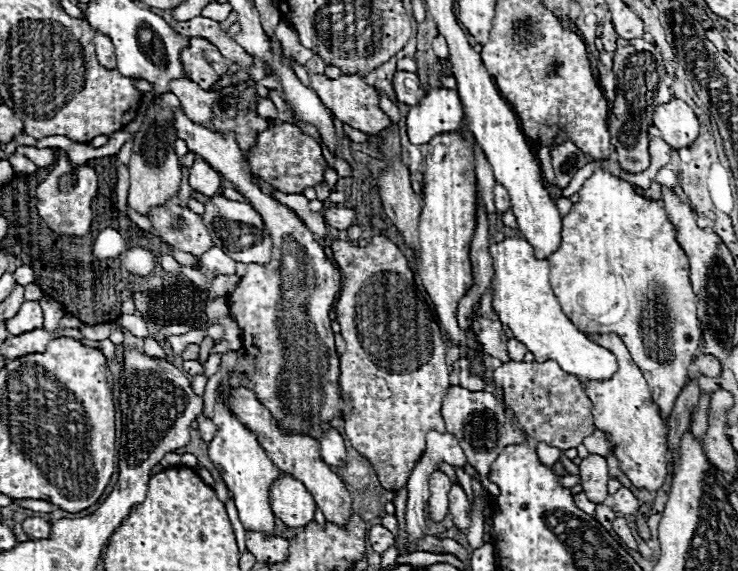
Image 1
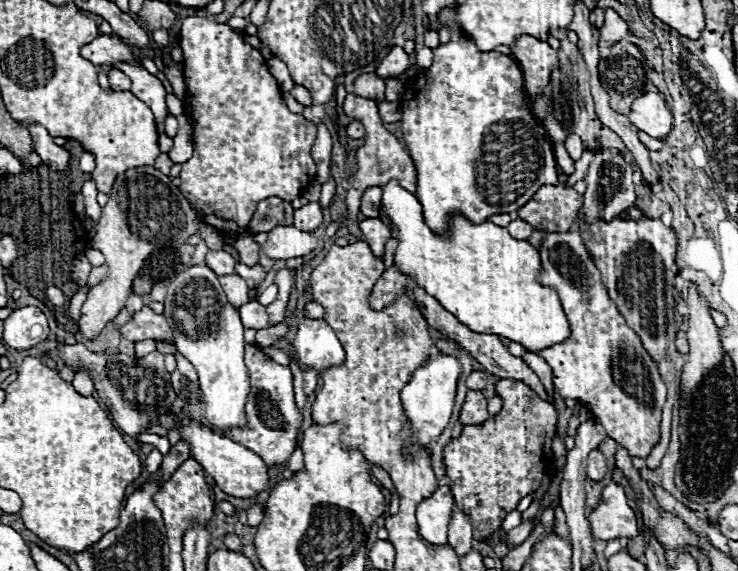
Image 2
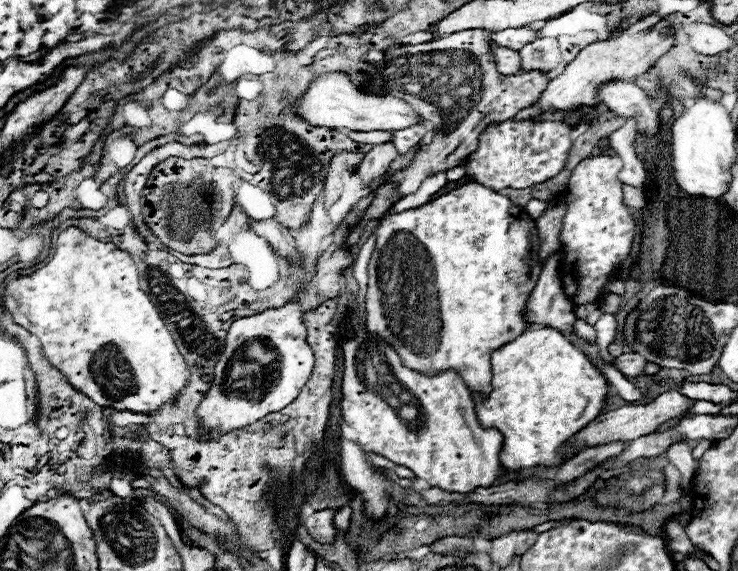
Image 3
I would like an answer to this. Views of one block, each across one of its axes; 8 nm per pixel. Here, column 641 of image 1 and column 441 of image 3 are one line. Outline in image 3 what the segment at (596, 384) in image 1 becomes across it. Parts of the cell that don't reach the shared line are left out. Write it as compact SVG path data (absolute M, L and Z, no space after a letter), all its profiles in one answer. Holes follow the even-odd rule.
M346 336L342 342L344 352L344 374L342 374L342 396L340 410L342 418L354 430L354 440L366 454L380 454L400 466L410 468L418 478L430 486L438 486L448 492L470 492L476 486L492 486L500 470L500 448L502 434L496 428L482 428L470 392L454 370L440 372L432 378L404 366L396 350L382 338L358 338Z

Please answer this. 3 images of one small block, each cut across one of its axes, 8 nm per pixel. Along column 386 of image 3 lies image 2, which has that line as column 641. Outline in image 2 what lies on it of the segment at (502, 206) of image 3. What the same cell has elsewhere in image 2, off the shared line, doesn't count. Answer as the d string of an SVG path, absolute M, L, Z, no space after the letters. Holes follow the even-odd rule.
M616 216L614 220L606 222L598 218L592 224L580 224L578 226L584 246L588 254L592 256L596 268L600 270L600 280L608 290L608 296L614 300L618 312L626 318L628 326L642 338L644 348L652 356L654 362L660 362L666 358L668 350L674 346L676 338L676 288L674 288L674 278L678 274L678 266L674 262L676 256L676 232L670 226L664 226L660 218L648 218L642 216L638 220L622 220Z

